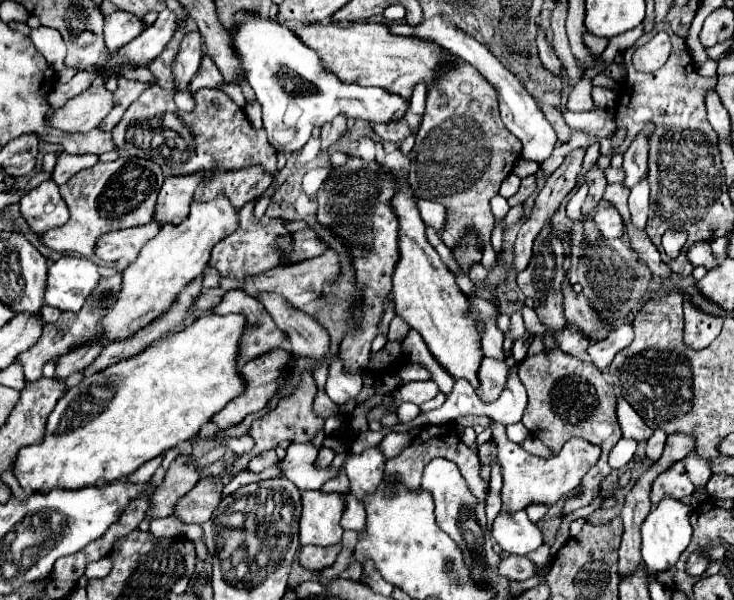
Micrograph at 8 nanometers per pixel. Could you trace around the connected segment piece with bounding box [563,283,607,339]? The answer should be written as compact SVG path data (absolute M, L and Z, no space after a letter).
M563 283L565 293L565 317L569 323L577 323L583 335L591 335L593 339L607 337L607 323L601 323L595 309L591 309L589 301L571 289L571 283Z

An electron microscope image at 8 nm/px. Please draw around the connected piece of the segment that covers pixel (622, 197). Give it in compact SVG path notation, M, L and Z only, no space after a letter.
M613 183L607 185L603 199L609 201L623 217L629 217L629 209L627 209L627 197L629 197L629 189L623 183Z

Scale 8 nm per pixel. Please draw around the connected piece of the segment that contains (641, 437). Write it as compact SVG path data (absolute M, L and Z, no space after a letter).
M621 397L617 401L617 417L619 417L619 425L621 425L625 439L635 439L637 443L643 443L653 435L653 431L649 427L645 427L645 421Z

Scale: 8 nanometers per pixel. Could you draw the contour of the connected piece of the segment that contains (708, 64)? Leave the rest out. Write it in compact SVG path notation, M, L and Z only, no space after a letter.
M707 59L705 63L695 65L696 71L699 71L703 77L715 77L717 75L717 61L715 59Z

